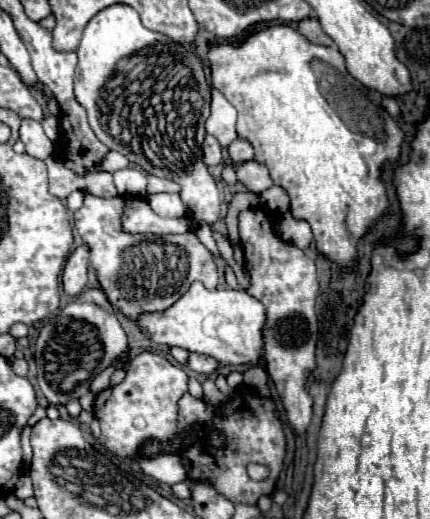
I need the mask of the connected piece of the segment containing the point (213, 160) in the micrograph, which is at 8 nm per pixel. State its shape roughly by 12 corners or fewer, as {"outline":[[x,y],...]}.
{"outline":[[211,134],[203,140],[205,166],[223,162],[223,150]]}

